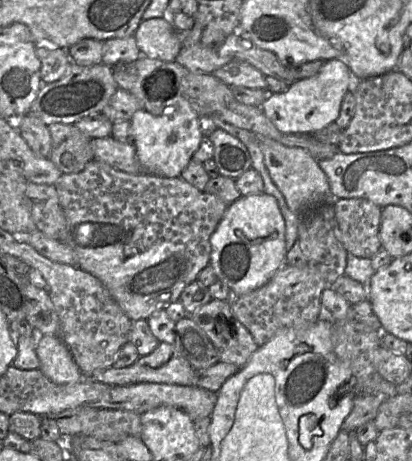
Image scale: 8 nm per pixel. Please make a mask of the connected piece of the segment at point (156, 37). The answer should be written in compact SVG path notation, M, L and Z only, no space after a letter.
M168 16L142 21L134 37L141 55L167 62L175 61L183 46L182 34L175 29Z

